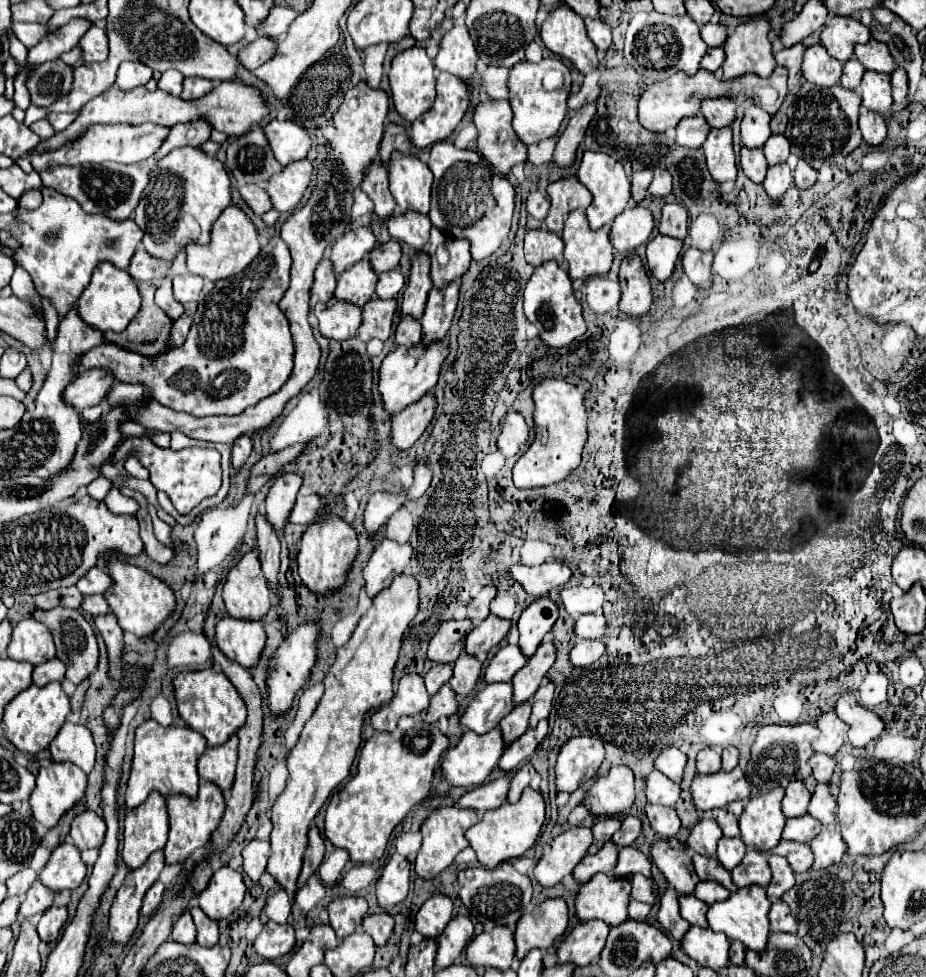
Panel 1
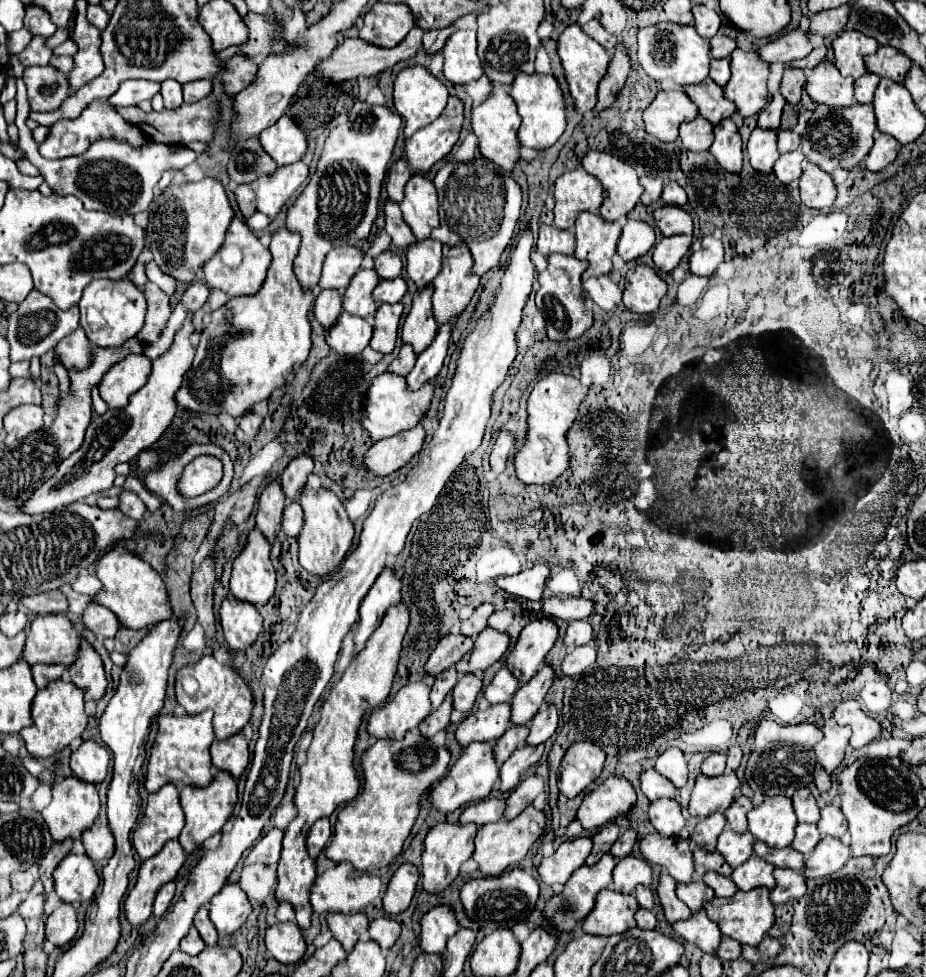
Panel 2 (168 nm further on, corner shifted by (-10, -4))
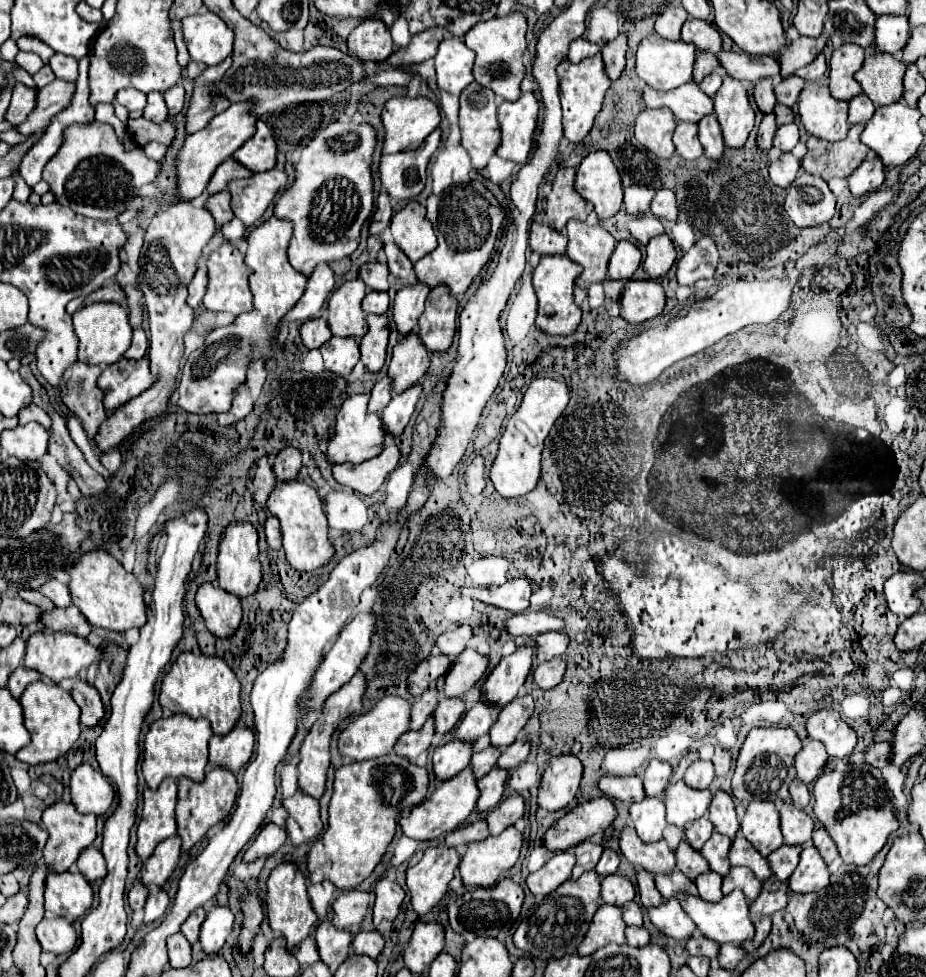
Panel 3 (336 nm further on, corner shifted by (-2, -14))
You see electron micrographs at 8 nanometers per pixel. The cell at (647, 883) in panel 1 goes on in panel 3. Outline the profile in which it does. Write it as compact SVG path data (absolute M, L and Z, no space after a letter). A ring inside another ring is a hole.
M630 901L622 907L622 913L624 913L624 921L626 925L642 925L642 909L636 901Z

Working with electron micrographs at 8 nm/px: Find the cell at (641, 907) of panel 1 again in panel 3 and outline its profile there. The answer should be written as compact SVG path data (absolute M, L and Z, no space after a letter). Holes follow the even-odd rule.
M626 927L626 939L632 947L644 947L650 941L650 933L646 927Z

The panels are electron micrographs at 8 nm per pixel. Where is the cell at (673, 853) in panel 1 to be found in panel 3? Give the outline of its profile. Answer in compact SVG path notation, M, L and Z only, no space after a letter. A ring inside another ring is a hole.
M628 823L626 829L620 833L620 849L634 867L644 869L652 875L670 875L676 867L676 853L668 847L668 843L644 843L636 835L636 831L632 831L632 823Z

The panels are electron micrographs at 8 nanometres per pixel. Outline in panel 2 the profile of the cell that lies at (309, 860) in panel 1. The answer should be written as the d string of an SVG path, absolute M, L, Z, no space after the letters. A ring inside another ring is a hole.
M318 819L312 829L308 831L308 837L306 837L306 847L308 847L308 853L312 859L318 857L318 853L326 847L330 839L330 821L328 819Z

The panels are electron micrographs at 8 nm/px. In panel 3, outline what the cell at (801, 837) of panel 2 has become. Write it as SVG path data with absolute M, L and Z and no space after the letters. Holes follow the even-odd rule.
M782 845L780 849L776 849L768 855L768 861L770 861L770 867L772 867L776 879L786 881L792 875L792 871L796 869L796 863L800 861L800 851L802 851L802 845L800 847Z

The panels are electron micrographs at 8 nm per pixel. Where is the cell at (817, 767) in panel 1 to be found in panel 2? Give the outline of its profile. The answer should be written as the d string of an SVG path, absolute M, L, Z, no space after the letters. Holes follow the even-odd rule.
M820 765L814 767L814 773L812 775L814 775L814 785L818 787L818 791L820 793L826 793L830 789L830 775L824 769L820 769Z

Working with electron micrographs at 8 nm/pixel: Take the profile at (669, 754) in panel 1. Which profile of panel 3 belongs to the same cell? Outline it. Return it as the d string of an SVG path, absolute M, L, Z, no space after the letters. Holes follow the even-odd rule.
M652 759L642 781L644 781L644 789L648 793L648 797L662 797L668 783L670 783L670 775L672 775L672 767L670 763Z

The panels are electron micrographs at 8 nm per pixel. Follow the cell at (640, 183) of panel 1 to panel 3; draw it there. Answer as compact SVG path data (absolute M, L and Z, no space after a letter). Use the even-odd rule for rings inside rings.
M630 185L624 189L624 209L626 213L630 213L632 217L640 217L644 213L648 213L650 203L652 203L654 191L648 187L640 187L640 185Z

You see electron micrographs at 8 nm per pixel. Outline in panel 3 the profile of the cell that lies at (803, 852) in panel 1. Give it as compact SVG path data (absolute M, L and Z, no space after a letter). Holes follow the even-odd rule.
M740 833L732 841L732 847L730 847L730 855L728 857L730 857L730 863L732 865L744 865L744 867L752 869L754 875L760 877L762 881L772 877L772 869L768 867L768 859L762 857Z

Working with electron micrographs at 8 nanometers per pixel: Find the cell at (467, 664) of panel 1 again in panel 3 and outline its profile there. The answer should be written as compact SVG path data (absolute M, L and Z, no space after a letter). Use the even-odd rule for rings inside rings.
M446 695L440 697L438 707L434 711L434 719L436 719L436 731L438 733L448 733L456 727L456 723L460 721L464 713L464 701L462 699L448 699Z

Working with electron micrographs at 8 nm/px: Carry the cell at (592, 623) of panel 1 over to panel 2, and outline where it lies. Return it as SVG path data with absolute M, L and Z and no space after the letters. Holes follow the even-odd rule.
M570 621L564 633L564 645L566 647L576 647L592 641L592 627L588 621Z

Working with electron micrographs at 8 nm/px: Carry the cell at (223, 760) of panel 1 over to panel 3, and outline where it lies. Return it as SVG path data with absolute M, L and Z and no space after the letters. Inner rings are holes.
M238 723L228 735L210 739L210 757L208 763L212 767L224 767L232 773L238 773L252 757L254 751L254 733Z

